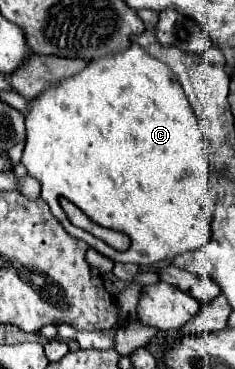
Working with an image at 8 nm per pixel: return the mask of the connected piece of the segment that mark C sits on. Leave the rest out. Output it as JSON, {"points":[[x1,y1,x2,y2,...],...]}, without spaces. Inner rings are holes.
{"points":[[135,43,123,53,91,61,85,71,33,99,25,127,27,143,21,163,27,167,29,175,41,183,41,197,71,237,83,239,89,247,115,263,135,265,153,265,163,259,173,259,175,255,203,247,211,239,217,191,211,183,211,163,203,151,199,121,169,67,145,55],[59,197,75,203,97,225,129,235,131,247,123,253,113,251,107,243,71,225,59,205]]}

